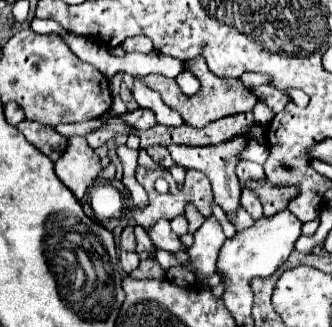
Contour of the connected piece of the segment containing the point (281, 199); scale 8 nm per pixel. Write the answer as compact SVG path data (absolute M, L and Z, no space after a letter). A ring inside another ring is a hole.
M247 182L245 186L251 188L261 198L265 216L273 216L273 214L285 210L287 204L299 194L297 188L277 188L271 182Z

